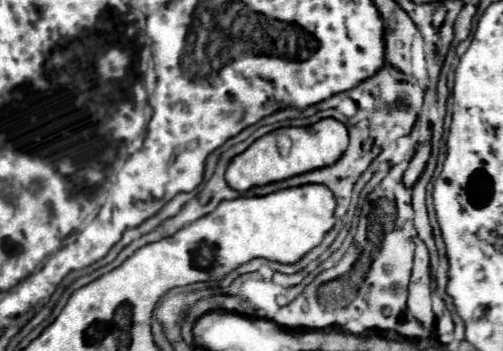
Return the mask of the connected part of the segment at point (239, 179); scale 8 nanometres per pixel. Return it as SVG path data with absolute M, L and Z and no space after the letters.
M324 118L312 126L286 128L286 136L292 140L290 152L286 156L280 154L280 150L278 150L278 144L276 144L278 134L280 132L270 132L270 134L258 138L242 154L238 154L230 160L230 164L226 168L226 182L230 188L244 192L252 186L264 186L264 184L278 182L278 180L284 180L284 178L296 176L296 174L304 174L314 168L330 166L342 156L342 152L348 146L348 130L342 122L338 122L334 118Z

